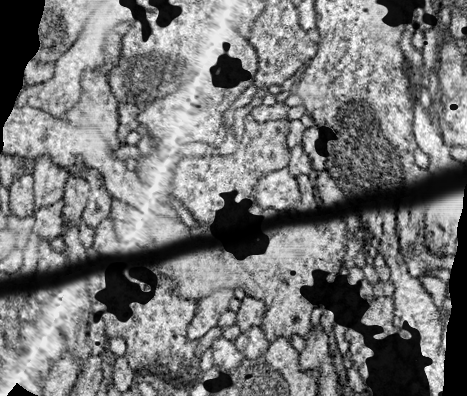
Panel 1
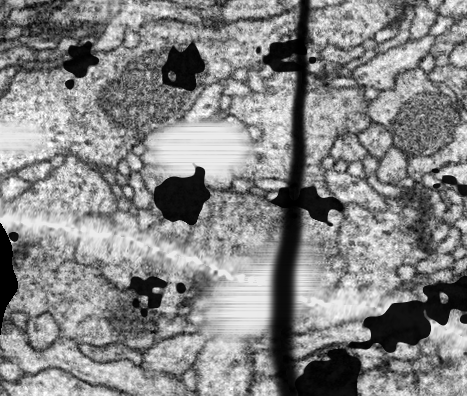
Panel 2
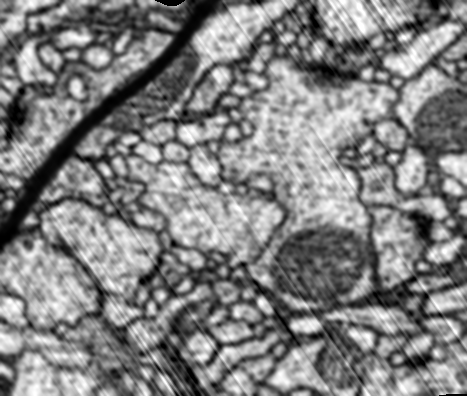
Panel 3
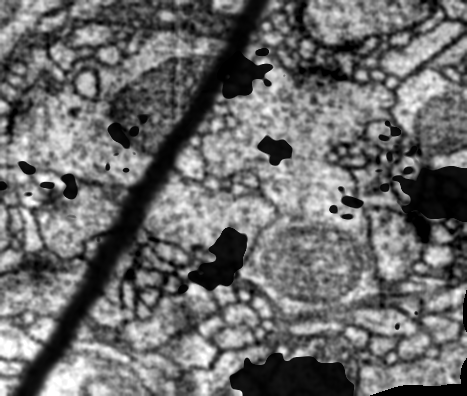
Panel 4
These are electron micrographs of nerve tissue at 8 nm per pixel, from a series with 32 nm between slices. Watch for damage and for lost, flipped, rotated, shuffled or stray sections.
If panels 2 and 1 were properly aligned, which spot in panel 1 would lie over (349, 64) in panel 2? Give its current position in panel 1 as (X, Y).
(332, 333)

